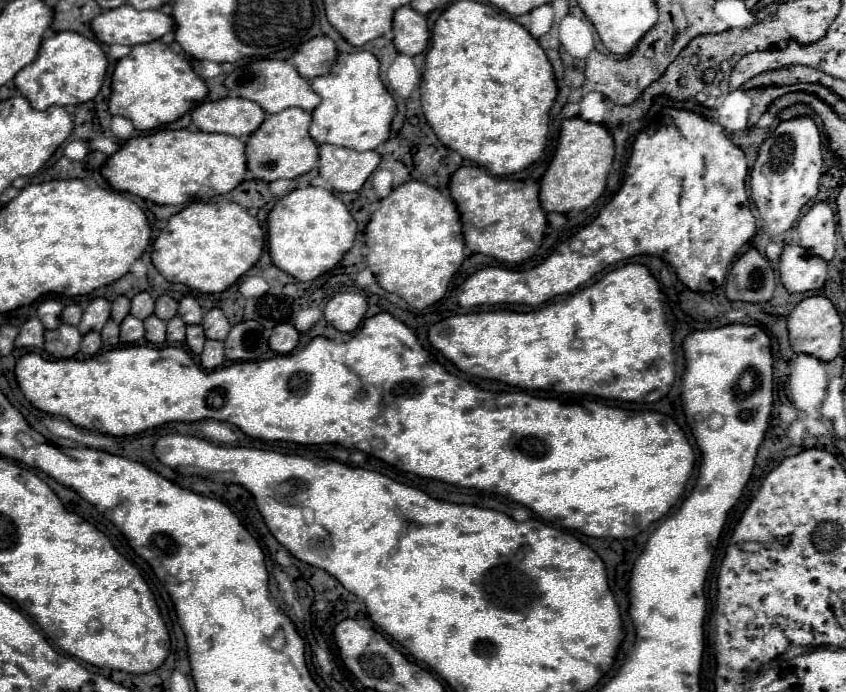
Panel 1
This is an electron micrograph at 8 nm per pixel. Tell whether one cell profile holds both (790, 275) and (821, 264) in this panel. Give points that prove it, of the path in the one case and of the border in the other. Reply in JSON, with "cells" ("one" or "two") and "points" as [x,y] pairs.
{"cells":"one","points":[[800,281]]}

